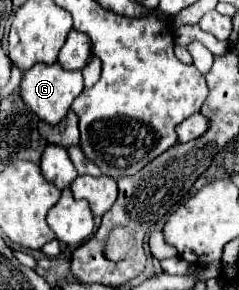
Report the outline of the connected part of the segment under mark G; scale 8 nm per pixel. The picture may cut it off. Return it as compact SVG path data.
M57 62L53 66L43 66L43 64L35 64L31 66L31 70L23 72L21 78L21 86L19 86L19 94L23 98L23 102L45 122L49 124L57 124L69 110L71 102L81 94L83 90L83 76L77 70L63 70Z

